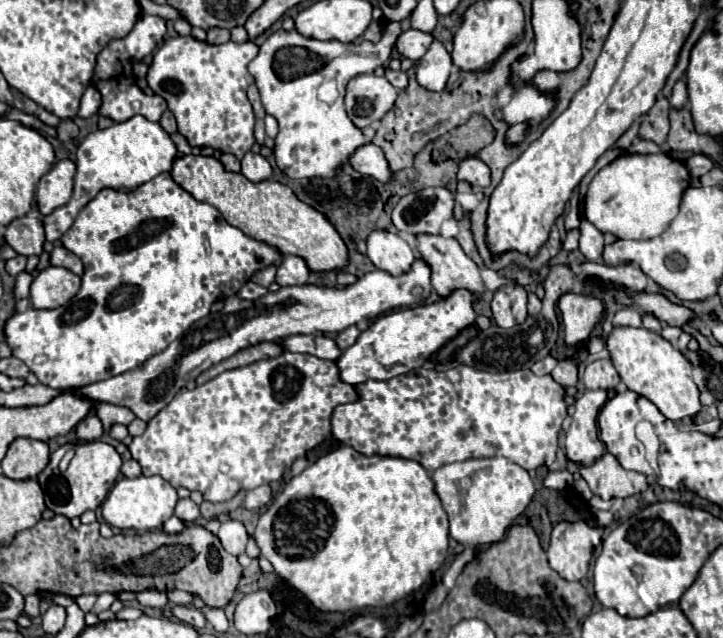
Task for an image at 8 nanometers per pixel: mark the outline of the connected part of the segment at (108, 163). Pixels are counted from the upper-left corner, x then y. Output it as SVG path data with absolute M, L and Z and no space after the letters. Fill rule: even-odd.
M133 116L125 122L113 124L105 130L91 132L77 148L77 174L75 174L75 190L69 204L55 208L51 214L43 216L45 236L49 242L59 240L73 224L77 212L101 190L101 188L117 188L117 190L133 190L141 184L149 182L157 174L169 172L171 164L177 156L177 148L169 134L163 130L159 122L149 122L143 116Z

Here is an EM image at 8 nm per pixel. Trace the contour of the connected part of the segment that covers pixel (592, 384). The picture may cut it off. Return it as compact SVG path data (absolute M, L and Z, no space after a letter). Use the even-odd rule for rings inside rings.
M595 360L585 366L583 382L589 390L597 390L597 388L615 390L615 388L619 388L621 378L619 378L615 366L611 364L611 360Z

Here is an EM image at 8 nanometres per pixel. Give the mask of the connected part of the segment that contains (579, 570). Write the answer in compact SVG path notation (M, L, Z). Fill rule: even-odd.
M583 520L559 522L553 528L551 544L547 550L551 568L565 580L581 580L589 572L593 558L593 544L600 544L604 530L591 527Z

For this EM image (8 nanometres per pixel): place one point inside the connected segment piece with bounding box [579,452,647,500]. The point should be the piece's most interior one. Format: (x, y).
(606, 478)

